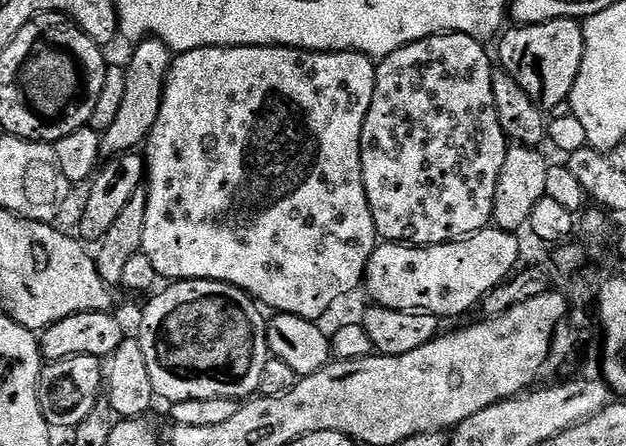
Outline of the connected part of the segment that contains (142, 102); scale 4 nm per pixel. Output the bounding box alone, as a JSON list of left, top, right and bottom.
[101,39,174,159]

